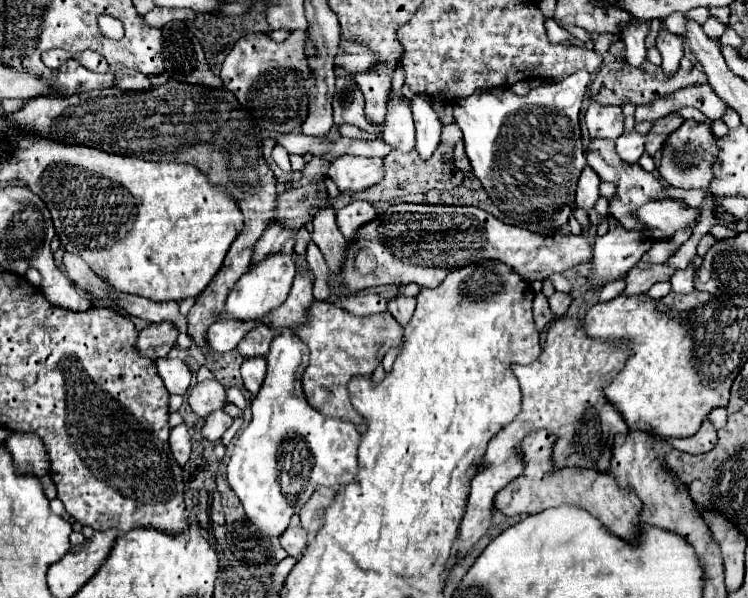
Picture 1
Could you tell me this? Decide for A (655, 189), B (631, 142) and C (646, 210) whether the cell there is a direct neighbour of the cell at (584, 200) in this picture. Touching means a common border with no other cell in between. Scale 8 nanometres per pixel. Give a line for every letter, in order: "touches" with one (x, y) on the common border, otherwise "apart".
A: touches (594, 171)
B: apart
C: apart

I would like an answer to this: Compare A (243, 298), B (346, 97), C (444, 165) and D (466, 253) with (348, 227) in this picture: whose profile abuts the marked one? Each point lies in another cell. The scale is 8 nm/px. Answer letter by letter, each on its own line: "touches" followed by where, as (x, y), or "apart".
A: apart
B: apart
C: touches (353, 201)
D: touches (360, 228)

